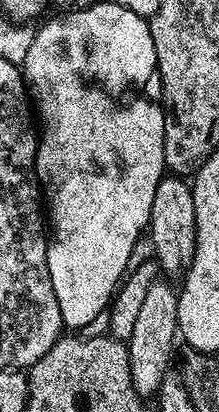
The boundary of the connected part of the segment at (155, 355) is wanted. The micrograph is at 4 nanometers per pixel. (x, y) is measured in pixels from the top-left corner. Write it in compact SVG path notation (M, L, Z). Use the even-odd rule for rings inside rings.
M154 280L147 288L147 296L144 297L140 313L136 316L135 328L132 329L131 336L127 341L131 380L143 396L156 395L158 388L163 384L163 376L171 369L172 362L169 361L173 358L173 341L178 341L179 338L177 328L178 293L176 285L172 286L169 282Z

